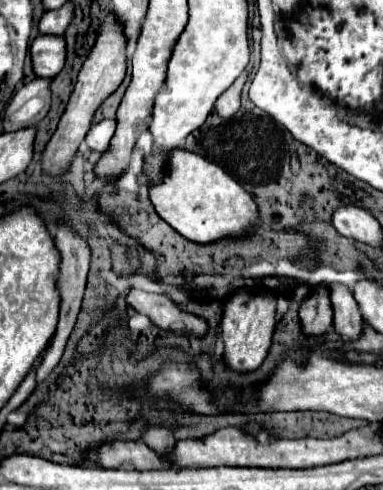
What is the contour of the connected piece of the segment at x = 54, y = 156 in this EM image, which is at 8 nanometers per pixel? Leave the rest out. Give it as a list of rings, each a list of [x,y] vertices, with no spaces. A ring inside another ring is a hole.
[[[107,18],[101,26],[101,32],[95,40],[95,46],[91,48],[87,60],[83,62],[83,68],[79,72],[79,78],[77,78],[77,84],[71,92],[71,98],[69,98],[69,104],[65,108],[65,114],[61,116],[59,120],[59,126],[57,126],[57,132],[53,134],[53,138],[49,140],[45,152],[43,152],[43,160],[41,160],[41,168],[47,176],[63,176],[67,174],[77,150],[79,150],[79,144],[83,142],[85,134],[89,132],[91,128],[91,122],[93,122],[93,116],[95,116],[95,110],[103,104],[105,98],[109,98],[123,82],[125,78],[125,36],[123,36],[123,28],[119,22],[115,22],[113,18]]]

